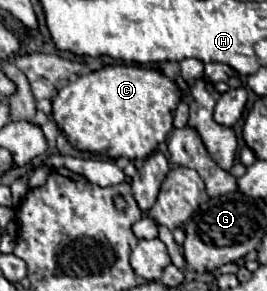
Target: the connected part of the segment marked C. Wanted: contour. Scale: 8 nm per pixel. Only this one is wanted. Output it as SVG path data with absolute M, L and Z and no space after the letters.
M108 66L78 80L70 82L66 88L58 92L52 100L52 118L58 128L66 134L68 142L82 152L102 154L112 160L124 156L130 160L148 158L152 152L158 150L158 144L166 140L166 134L172 130L174 110L182 98L180 88L174 80L166 78L162 72L154 68L140 68L140 66Z

